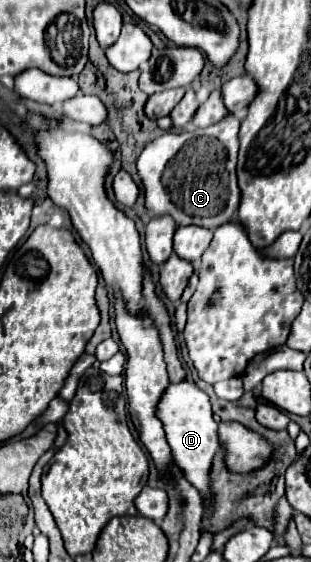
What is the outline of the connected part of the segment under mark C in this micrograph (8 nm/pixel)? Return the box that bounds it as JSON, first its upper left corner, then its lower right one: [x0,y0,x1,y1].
[137,115,239,229]

